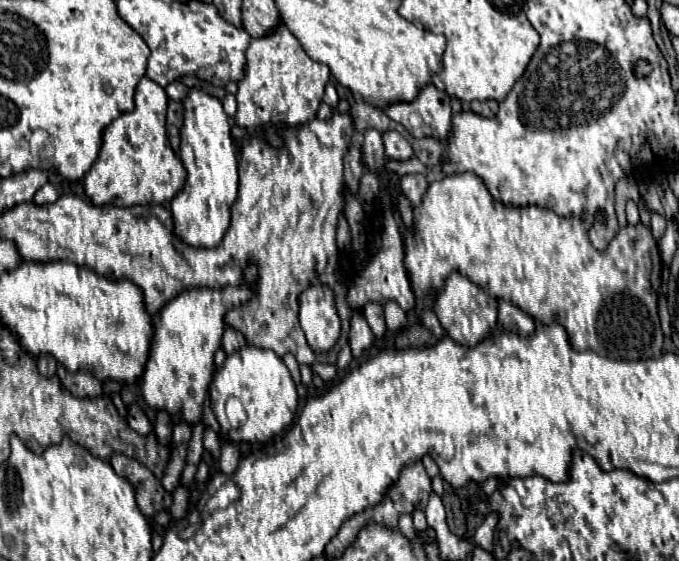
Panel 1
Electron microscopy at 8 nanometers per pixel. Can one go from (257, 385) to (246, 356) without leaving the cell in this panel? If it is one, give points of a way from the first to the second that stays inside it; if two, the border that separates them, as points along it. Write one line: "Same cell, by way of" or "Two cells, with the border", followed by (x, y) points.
Same cell, by way of (259, 381)

